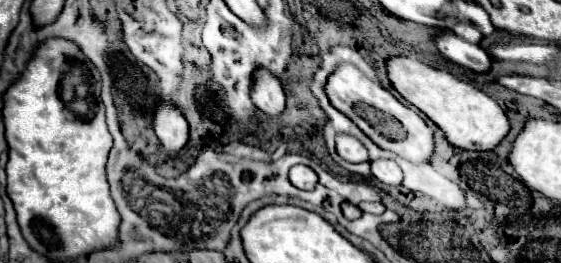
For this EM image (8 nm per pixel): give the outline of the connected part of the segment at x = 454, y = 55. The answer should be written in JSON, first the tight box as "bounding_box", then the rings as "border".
{"bounding_box":[435,32,493,72],"border":[[[453,32],[439,34],[435,38],[435,44],[443,52],[443,56],[463,68],[469,68],[473,72],[489,72],[493,68],[493,60],[484,48],[457,38]]]}

